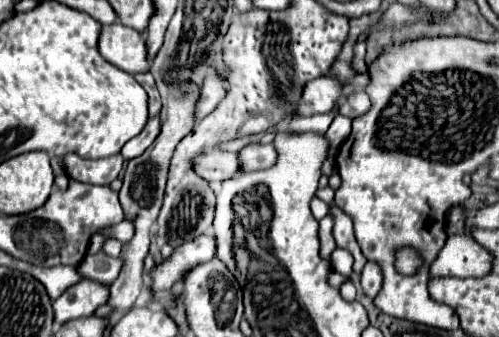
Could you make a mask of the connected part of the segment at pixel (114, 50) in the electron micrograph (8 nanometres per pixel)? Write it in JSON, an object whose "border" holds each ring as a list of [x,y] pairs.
{"border":[[[122,23],[106,25],[100,33],[100,53],[106,61],[126,73],[146,73],[152,61],[148,59],[148,45],[140,31]]]}

